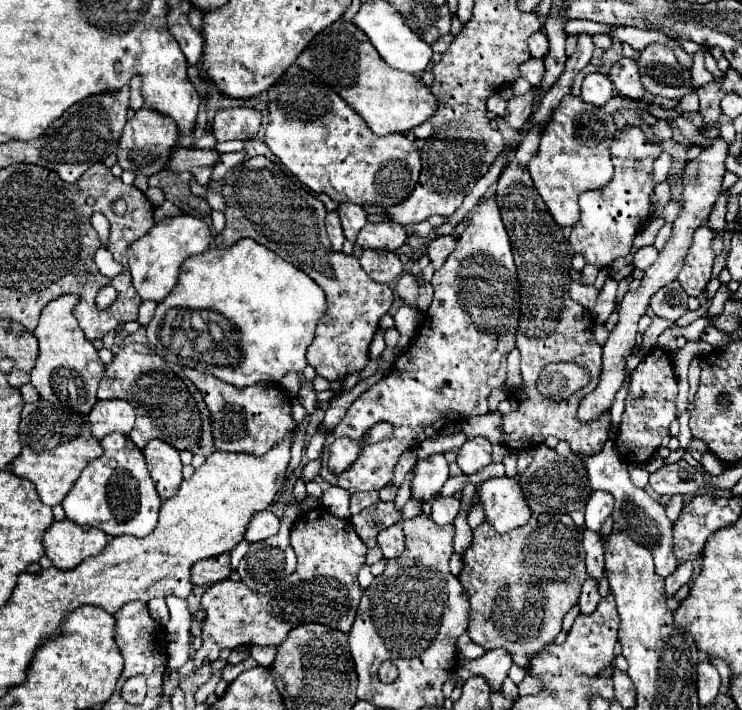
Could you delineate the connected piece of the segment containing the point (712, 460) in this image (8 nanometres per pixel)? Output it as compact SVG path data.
M704 452L704 456L702 456L702 466L704 466L704 470L706 470L708 474L722 474L724 468L726 468L712 452Z

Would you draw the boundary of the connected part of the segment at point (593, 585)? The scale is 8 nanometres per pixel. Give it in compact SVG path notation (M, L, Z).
M590 576L586 578L586 584L582 586L582 594L580 594L580 600L578 600L578 606L580 606L580 612L584 614L592 614L596 610L596 604L600 600L600 592L598 592L598 582L592 580Z

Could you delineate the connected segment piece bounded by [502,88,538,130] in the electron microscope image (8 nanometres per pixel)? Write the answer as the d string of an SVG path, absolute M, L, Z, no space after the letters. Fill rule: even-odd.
M532 88L526 96L514 96L512 100L508 100L508 108L504 112L504 122L512 128L518 130L526 124L526 120L532 114L532 102L534 102L534 94L538 88Z

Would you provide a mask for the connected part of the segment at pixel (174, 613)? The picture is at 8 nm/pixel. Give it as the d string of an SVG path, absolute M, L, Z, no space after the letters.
M170 596L166 598L170 608L170 622L166 628L166 652L168 652L168 668L180 670L190 660L190 624L192 616L186 600Z

